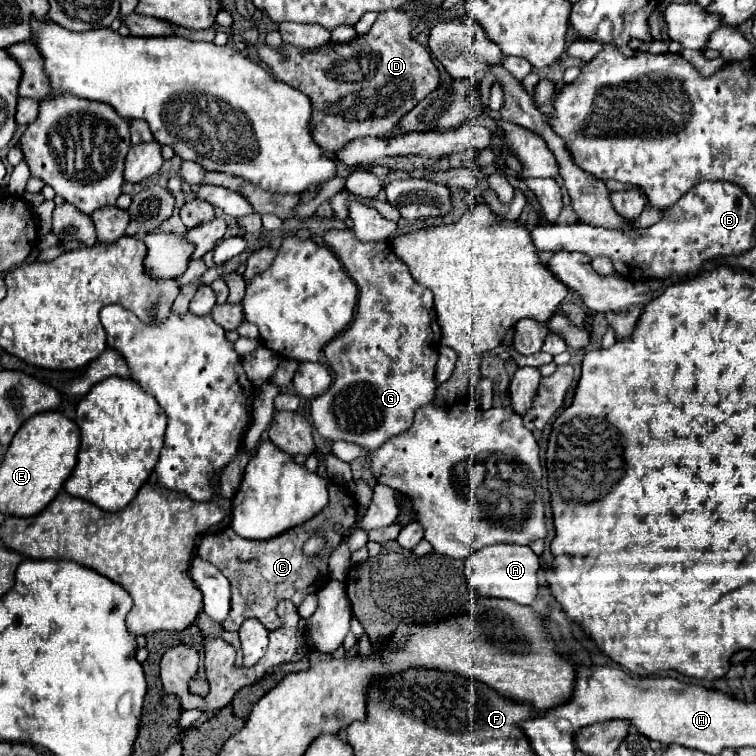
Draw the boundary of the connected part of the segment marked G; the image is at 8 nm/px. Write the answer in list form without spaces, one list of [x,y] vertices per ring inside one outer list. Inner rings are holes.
[[[344,228],[344,230],[328,230],[324,236],[322,236],[324,244],[338,256],[340,264],[344,266],[344,270],[348,272],[348,276],[352,278],[352,282],[356,284],[358,288],[358,304],[356,304],[356,314],[352,318],[352,322],[338,334],[334,336],[326,348],[324,348],[324,356],[326,356],[326,362],[334,374],[334,382],[332,386],[328,388],[328,392],[324,392],[322,396],[316,396],[312,400],[312,406],[310,406],[310,416],[312,416],[312,422],[314,422],[314,428],[318,430],[318,434],[326,440],[346,440],[346,442],[354,442],[358,446],[362,446],[364,450],[376,450],[380,448],[388,438],[396,436],[396,434],[402,434],[408,430],[408,426],[412,426],[414,422],[414,414],[418,408],[430,404],[436,396],[436,390],[438,390],[438,382],[436,382],[436,362],[438,362],[438,350],[440,350],[440,326],[438,326],[438,320],[436,320],[436,312],[434,312],[434,296],[428,288],[424,288],[422,284],[418,284],[410,272],[408,272],[408,266],[402,264],[402,260],[394,254],[392,246],[390,244],[384,244],[384,242],[378,242],[378,244],[368,244],[368,242],[360,242],[352,230]]]

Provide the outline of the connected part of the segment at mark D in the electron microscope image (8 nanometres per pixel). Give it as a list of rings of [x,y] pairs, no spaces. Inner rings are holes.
[[[386,10],[378,14],[378,20],[366,36],[354,38],[348,44],[330,42],[314,52],[300,52],[284,46],[284,58],[264,44],[258,48],[258,56],[272,68],[276,80],[298,88],[312,100],[314,138],[322,150],[336,154],[338,148],[362,136],[390,138],[400,118],[438,88],[440,72],[434,66],[430,52],[410,38],[412,24],[420,20],[422,18],[402,10]],[[336,70],[362,70],[362,80],[338,80]]]

